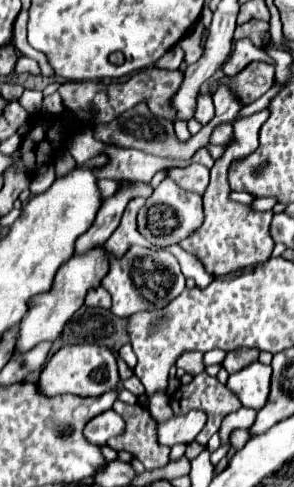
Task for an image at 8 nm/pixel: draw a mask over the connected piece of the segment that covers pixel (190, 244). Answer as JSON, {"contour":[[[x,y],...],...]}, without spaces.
{"contour":[[[268,108],[240,118],[234,122],[234,142],[226,146],[224,156],[214,164],[214,168],[210,170],[210,184],[204,192],[204,214],[206,220],[200,226],[200,230],[196,230],[190,238],[182,240],[180,246],[198,256],[200,262],[204,264],[206,272],[212,276],[224,276],[224,274],[232,274],[236,270],[242,270],[246,266],[252,264],[260,264],[266,262],[274,250],[274,240],[270,236],[270,222],[274,212],[256,212],[250,206],[244,206],[240,202],[232,202],[230,200],[230,188],[228,188],[228,168],[236,162],[236,160],[244,160],[244,156],[250,156],[256,150],[258,144],[258,130],[260,126],[268,120],[270,112]]]}

